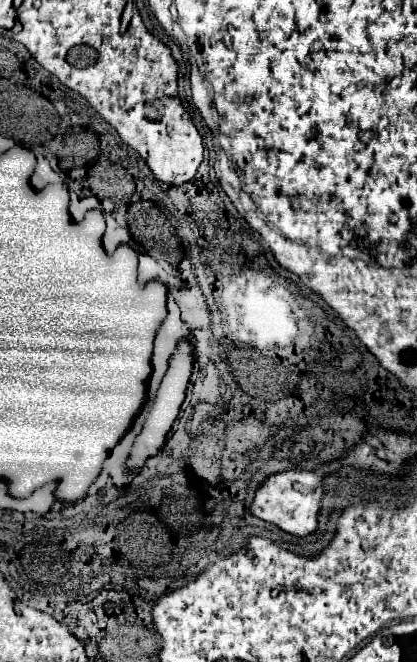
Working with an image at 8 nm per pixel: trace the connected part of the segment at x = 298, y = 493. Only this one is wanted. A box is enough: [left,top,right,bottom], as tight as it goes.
[251,468,323,536]

